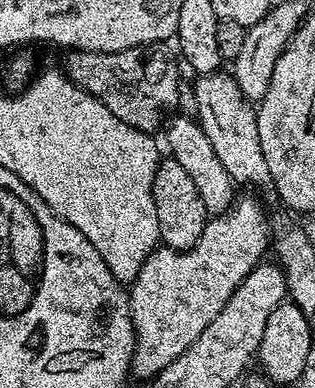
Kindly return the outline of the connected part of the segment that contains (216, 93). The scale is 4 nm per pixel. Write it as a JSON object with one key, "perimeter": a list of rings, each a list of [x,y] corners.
{"perimeter":[[[222,74],[199,75],[193,80],[198,110],[196,121],[204,129],[208,141],[212,141],[212,150],[216,157],[220,157],[224,169],[228,169],[228,177],[232,177],[239,188],[255,187],[258,191],[273,192],[274,182],[268,173],[268,161],[264,161],[260,149],[255,108],[240,93],[233,74]]]}

